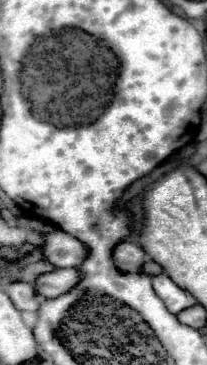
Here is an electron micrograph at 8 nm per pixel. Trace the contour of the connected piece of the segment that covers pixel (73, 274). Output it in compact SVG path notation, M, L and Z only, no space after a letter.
M57 268L55 272L39 276L35 286L37 286L37 292L41 296L57 298L57 296L73 290L73 286L77 286L77 282L81 282L79 268Z

